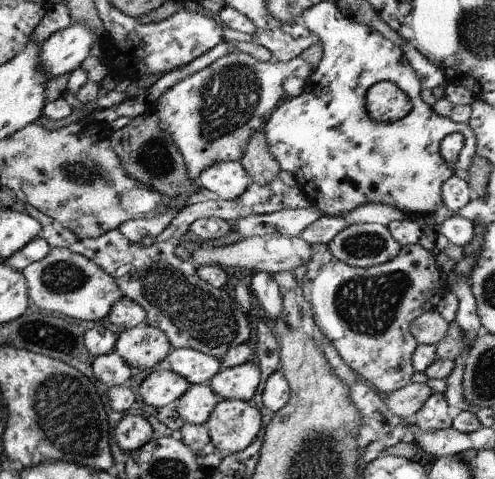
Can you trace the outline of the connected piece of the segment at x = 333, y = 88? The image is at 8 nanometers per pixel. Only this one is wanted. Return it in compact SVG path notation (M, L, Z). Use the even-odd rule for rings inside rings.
M322 1L308 7L299 14L297 21L319 36L323 54L317 69L306 80L302 94L281 104L263 128L270 152L276 157L281 170L293 174L297 186L311 197L312 205L321 213L333 217L368 203L397 208L408 217L418 217L418 222L420 217L434 215L438 206L444 204L442 187L454 175L453 170L468 170L478 152L474 128L434 112L420 98L423 90L420 88L420 77L409 64L402 64L403 50L372 27L344 17L336 4ZM382 82L394 84L413 104L411 111L395 123L372 120L366 108L368 92ZM450 133L465 136L464 148L452 167L438 154L438 148Z

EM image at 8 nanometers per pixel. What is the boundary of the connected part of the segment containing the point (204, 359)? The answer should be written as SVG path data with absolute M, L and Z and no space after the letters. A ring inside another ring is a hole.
M189 348L172 349L168 356L168 364L170 371L185 377L192 386L208 383L222 370L219 358Z

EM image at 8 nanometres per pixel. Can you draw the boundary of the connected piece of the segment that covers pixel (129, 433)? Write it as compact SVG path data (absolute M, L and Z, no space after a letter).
M124 415L118 425L114 426L114 431L118 446L126 452L137 451L152 438L152 426L142 416Z

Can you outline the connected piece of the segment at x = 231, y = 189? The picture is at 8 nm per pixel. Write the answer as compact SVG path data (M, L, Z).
M240 161L213 164L198 178L199 187L218 194L225 201L240 198L252 183L252 177Z

